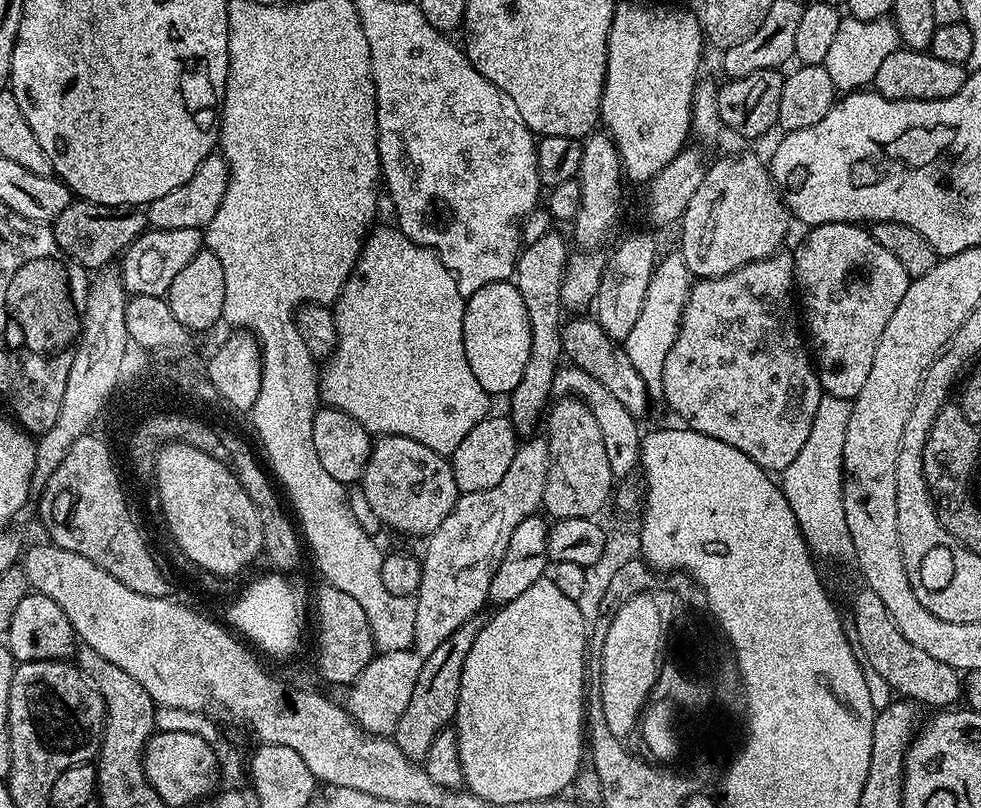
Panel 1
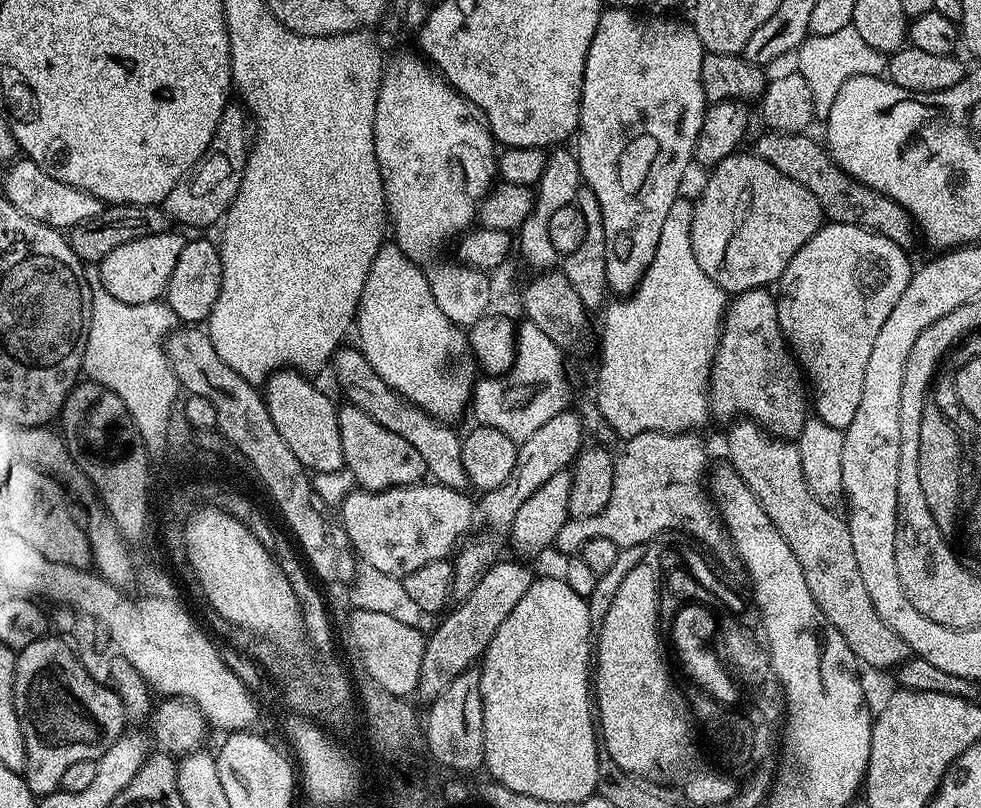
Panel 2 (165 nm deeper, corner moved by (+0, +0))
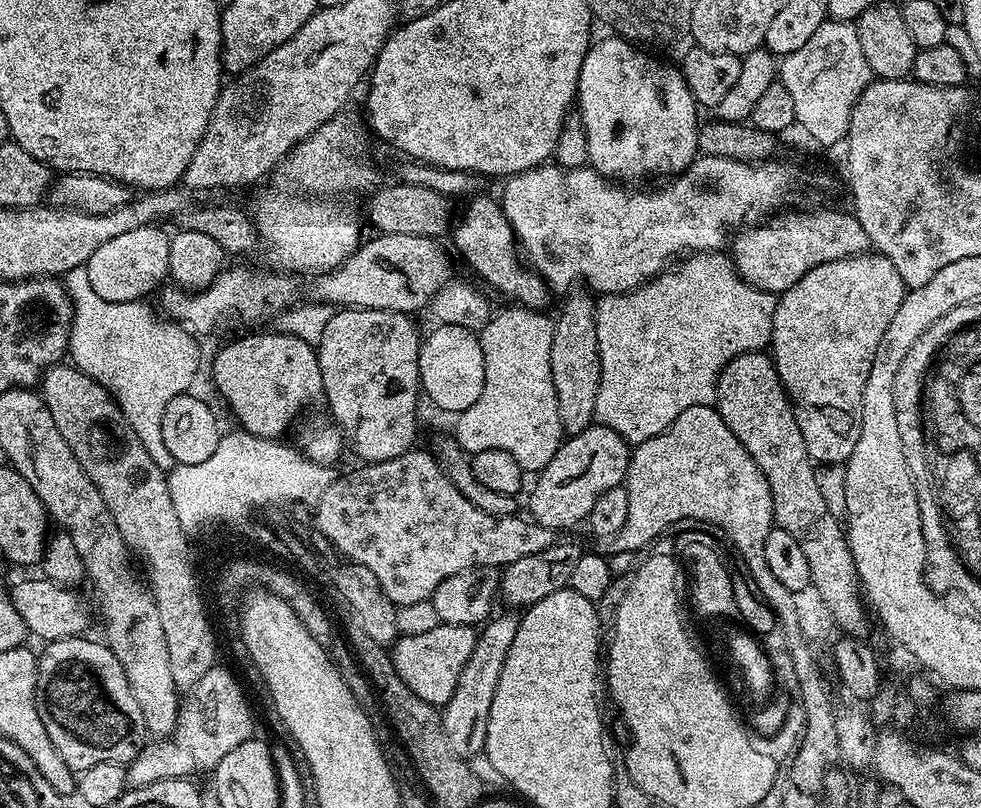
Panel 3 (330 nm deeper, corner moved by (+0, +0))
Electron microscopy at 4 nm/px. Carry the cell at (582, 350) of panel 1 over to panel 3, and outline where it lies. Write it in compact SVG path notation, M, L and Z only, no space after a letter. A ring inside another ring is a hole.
M488 194L471 197L467 201L469 203L468 209L461 216L459 213L454 233L456 232L456 248L460 251L461 258L494 291L509 296L512 299L509 301L515 302L519 307L547 309L548 296L550 297L548 283L518 255L516 236L512 232L504 209L495 199L491 200L490 197L491 195ZM516 252L518 257L516 257Z

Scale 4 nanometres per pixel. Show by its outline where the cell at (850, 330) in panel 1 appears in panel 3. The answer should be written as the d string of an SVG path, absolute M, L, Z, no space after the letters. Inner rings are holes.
M851 256L814 266L790 290L779 293L774 310L770 355L792 402L802 442L817 465L844 464L854 454L862 430L862 390L878 342L906 289L890 258Z

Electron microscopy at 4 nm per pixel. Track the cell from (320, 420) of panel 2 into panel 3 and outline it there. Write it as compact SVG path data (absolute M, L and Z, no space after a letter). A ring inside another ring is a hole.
M256 330L253 336L240 336L229 344L224 344L216 352L212 360L212 380L220 391L222 399L228 403L230 411L236 415L236 420L243 431L258 435L264 439L279 441L284 431L300 416L303 408L319 401L324 394L322 386L322 370L318 366L316 349L313 345L302 342L289 332L273 330Z

